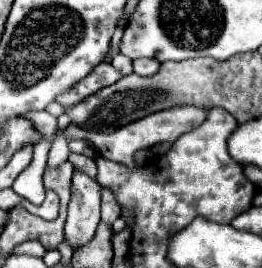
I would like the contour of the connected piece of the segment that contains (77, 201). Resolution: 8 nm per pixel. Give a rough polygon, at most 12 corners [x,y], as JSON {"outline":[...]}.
{"outline":[[83,170],[71,178],[65,238],[89,242],[99,224],[101,184]]}

